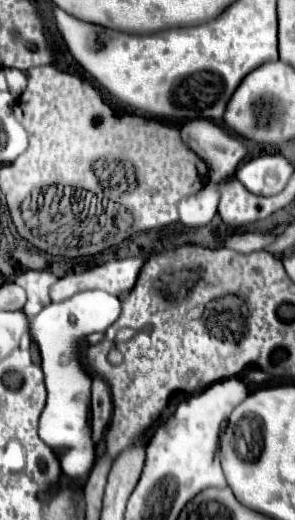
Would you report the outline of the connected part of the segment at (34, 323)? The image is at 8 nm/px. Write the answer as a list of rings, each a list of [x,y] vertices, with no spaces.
[[[80,291],[66,301],[46,305],[28,325],[26,331],[34,337],[42,353],[48,401],[40,415],[40,439],[52,447],[60,459],[62,471],[70,479],[86,479],[94,465],[94,443],[90,439],[88,407],[90,407],[90,375],[84,373],[74,357],[76,345],[90,333],[104,333],[120,315],[118,297],[106,291]]]

